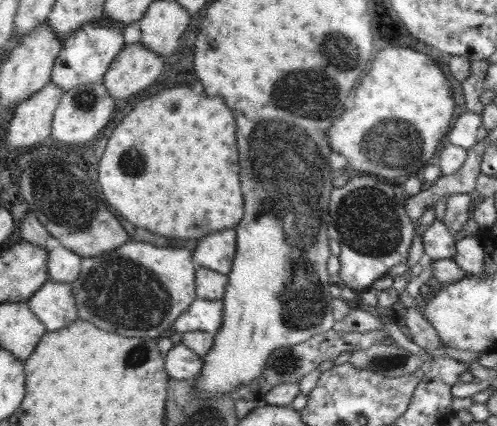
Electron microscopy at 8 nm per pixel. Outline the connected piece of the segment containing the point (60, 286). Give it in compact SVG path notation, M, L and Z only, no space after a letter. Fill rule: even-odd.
M48 280L27 302L47 331L63 329L77 319L78 308L70 283Z

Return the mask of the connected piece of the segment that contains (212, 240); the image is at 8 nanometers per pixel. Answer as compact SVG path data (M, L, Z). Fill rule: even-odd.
M234 228L218 230L203 236L192 246L192 257L197 266L227 275L236 252Z

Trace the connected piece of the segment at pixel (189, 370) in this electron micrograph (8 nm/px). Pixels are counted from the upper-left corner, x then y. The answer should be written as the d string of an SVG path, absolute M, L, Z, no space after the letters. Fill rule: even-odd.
M181 342L173 345L164 357L166 372L176 380L197 377L202 370L202 366L204 366L202 357Z

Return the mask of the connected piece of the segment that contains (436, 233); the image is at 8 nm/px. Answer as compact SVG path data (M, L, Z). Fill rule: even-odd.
M435 218L421 238L426 259L452 259L452 256L456 254L454 235L443 221Z

